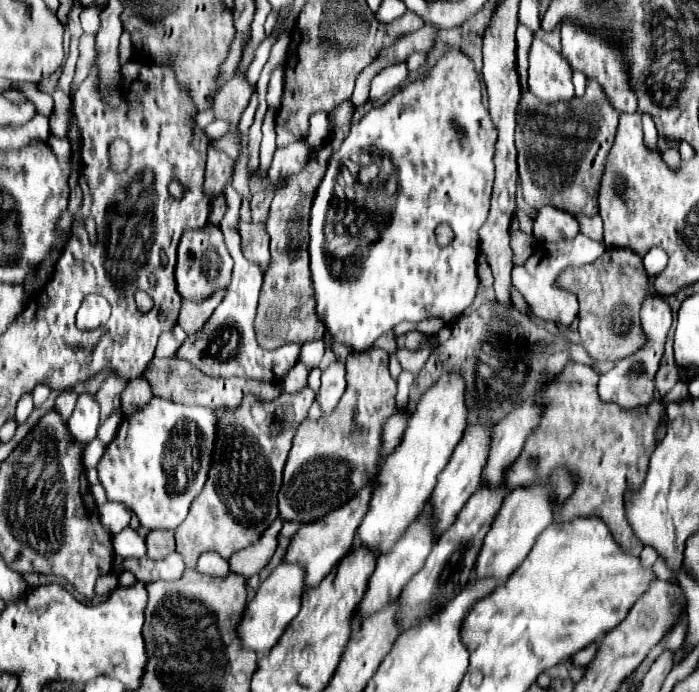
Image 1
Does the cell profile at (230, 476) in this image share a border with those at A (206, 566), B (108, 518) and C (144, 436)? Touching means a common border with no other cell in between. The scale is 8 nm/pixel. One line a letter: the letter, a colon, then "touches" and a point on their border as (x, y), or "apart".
A: touches (213, 551)
B: apart
C: touches (207, 474)

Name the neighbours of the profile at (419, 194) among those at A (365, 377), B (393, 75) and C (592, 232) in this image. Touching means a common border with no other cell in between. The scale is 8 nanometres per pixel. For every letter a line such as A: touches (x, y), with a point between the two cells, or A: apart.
A: touches (360, 351)
B: touches (399, 88)
C: apart

